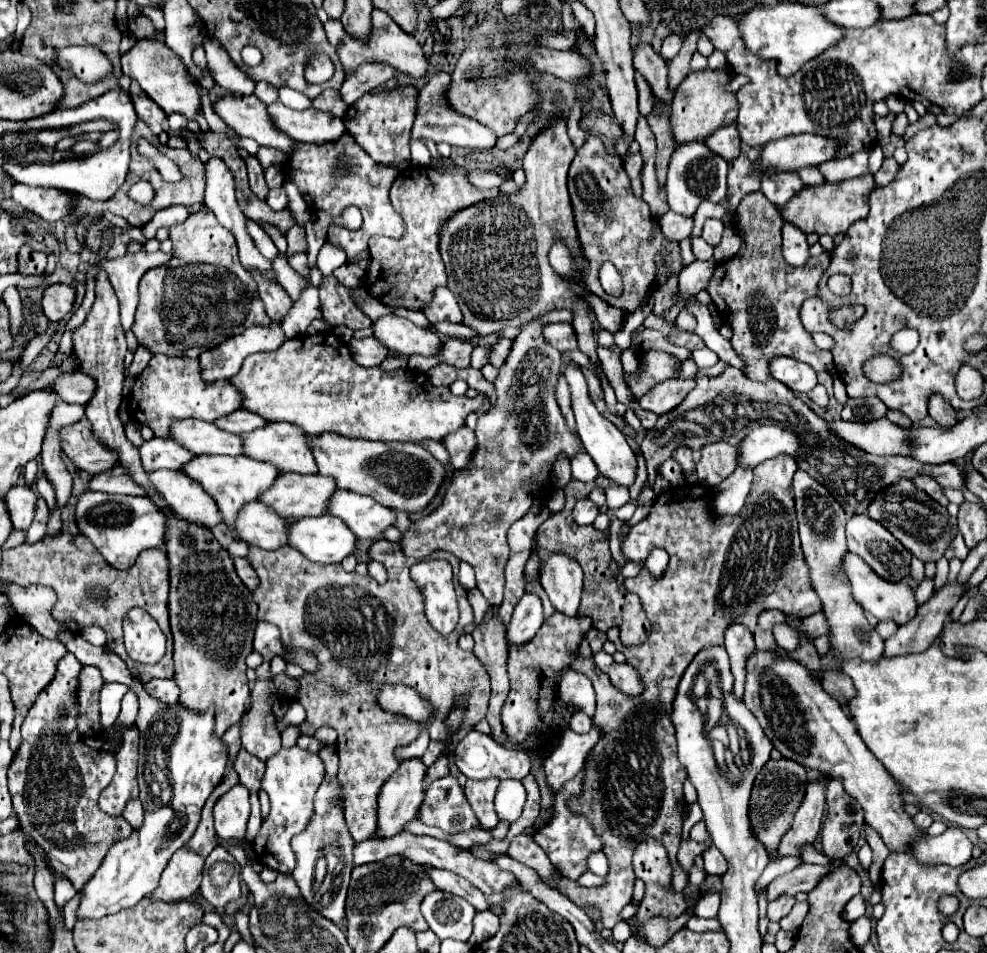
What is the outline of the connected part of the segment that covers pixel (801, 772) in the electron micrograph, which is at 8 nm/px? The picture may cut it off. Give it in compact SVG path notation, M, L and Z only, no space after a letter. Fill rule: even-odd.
M770 760L762 772L754 780L752 796L750 796L750 826L754 838L766 848L766 852L772 852L778 848L782 836L788 832L792 826L792 816L796 808L800 806L800 800L804 798L804 788L806 788L806 770L804 766L796 764L794 760Z

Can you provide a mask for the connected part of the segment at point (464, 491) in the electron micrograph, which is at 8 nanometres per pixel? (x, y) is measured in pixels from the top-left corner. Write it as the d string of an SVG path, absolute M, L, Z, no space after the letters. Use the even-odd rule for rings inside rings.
M538 320L524 324L494 382L498 396L496 406L478 416L476 438L480 452L476 452L472 468L454 474L442 506L430 516L412 522L412 528L400 542L404 554L416 560L430 556L436 550L446 550L460 562L468 562L476 572L478 590L492 606L500 606L504 594L502 570L508 562L506 532L528 512L534 498L544 492L548 494L550 490L534 484L532 476L552 470L558 454L566 452L574 458L582 448L580 438L568 430L554 398L558 374L560 352L550 344L544 344L542 324L538 324Z

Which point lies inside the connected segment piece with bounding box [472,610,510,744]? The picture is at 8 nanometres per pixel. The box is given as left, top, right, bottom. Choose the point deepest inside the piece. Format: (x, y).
(491, 648)

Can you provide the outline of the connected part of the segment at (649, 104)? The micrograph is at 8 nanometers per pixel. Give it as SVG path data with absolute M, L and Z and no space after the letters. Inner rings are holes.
M636 72L636 88L638 88L638 106L640 106L640 114L648 116L656 104L656 98L650 90L650 84L646 82L646 78L642 74Z

